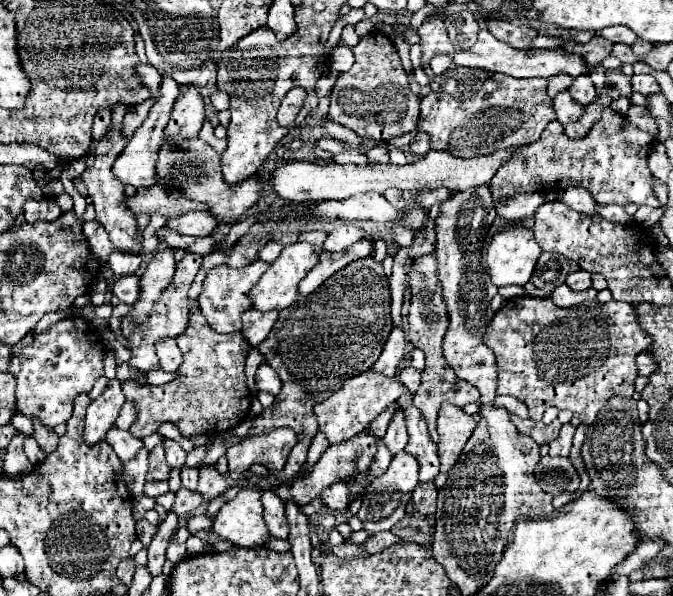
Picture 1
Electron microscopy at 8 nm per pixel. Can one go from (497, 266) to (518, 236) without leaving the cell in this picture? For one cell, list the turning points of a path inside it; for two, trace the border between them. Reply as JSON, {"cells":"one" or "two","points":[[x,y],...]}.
{"cells":"one","points":[[504,268],[519,254]]}

